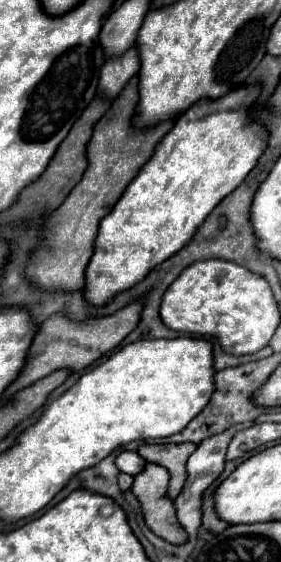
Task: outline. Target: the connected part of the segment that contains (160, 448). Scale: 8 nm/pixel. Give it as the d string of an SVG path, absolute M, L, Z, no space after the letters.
M145 443L139 447L139 455L145 461L157 463L161 467L165 467L171 473L171 481L169 481L169 497L175 499L179 495L179 491L183 489L183 483L187 479L187 459L189 455L195 451L197 445L193 443L177 443L177 445L157 445L157 443Z

